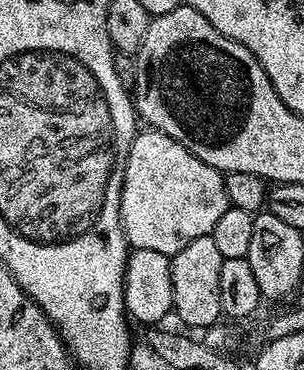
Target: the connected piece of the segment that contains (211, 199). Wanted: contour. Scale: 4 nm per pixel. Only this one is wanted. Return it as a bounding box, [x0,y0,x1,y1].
[120,128,231,258]

